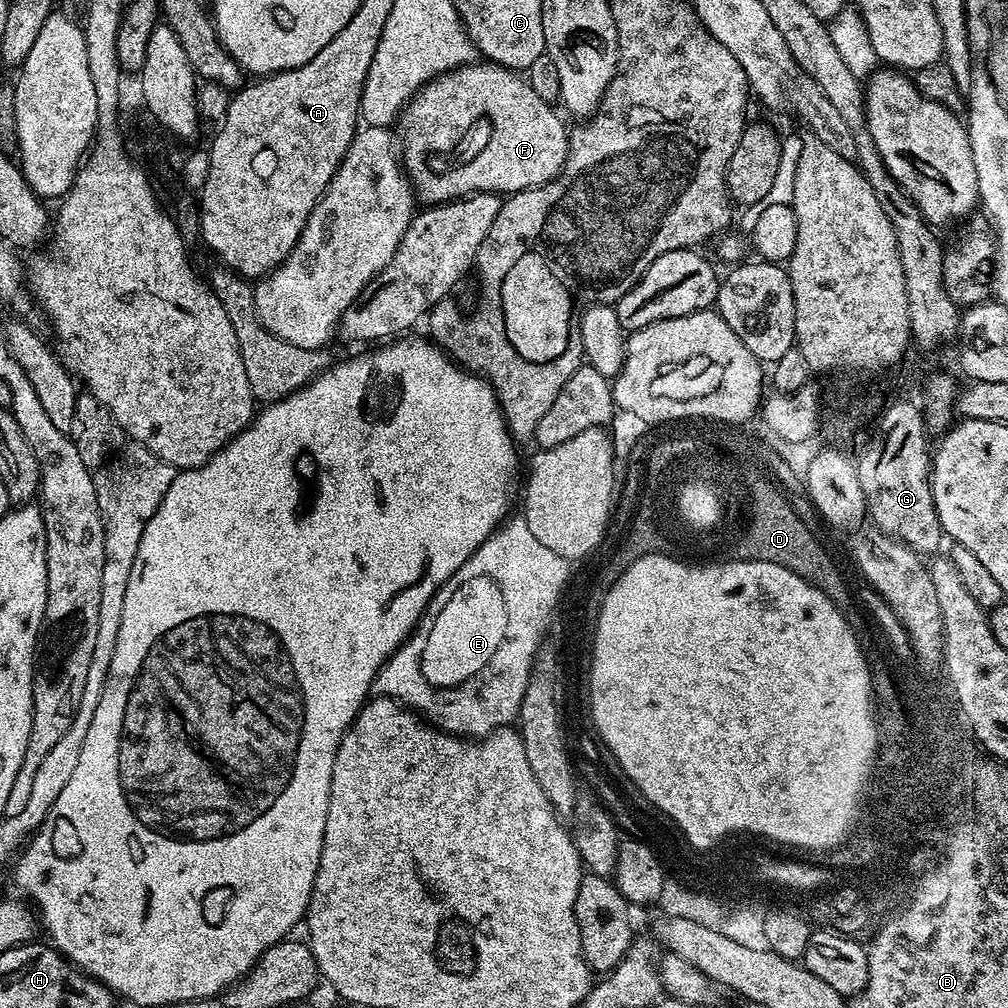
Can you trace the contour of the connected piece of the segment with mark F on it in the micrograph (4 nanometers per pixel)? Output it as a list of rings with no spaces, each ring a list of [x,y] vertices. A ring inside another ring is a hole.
[[[491,62],[480,63],[464,64],[434,78],[417,92],[398,117],[402,163],[417,197],[425,205],[447,204],[475,192],[524,192],[550,182],[564,168],[570,132],[560,121],[561,113],[556,113],[551,103],[535,93],[519,71]],[[483,116],[492,123],[492,133],[480,153],[457,168],[435,172],[428,159],[435,152],[450,151],[471,130],[472,123]]]

